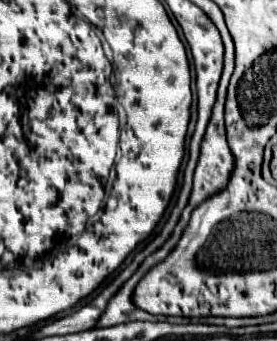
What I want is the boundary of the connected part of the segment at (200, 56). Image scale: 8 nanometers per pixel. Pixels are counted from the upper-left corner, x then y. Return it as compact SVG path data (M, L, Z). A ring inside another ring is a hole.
M175 16L187 42L189 48L193 52L193 60L195 60L195 72L197 72L197 126L195 132L191 136L191 148L199 150L199 142L201 136L205 132L205 126L209 122L211 116L211 106L215 102L215 92L217 92L217 84L219 84L219 76L223 70L223 52L221 52L221 40L213 40L213 38L221 38L219 30L215 28L215 24L207 18L207 16Z

